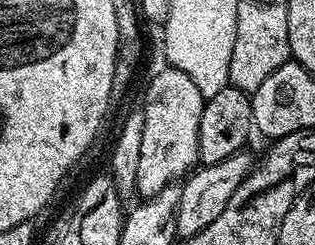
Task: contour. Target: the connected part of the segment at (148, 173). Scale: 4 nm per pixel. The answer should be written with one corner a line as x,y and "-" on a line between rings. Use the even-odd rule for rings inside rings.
166,65
164,69
150,80
145,90
143,144
137,173
137,192
141,198
163,192
163,188
184,179
198,165
199,116
203,116
206,98
179,68

